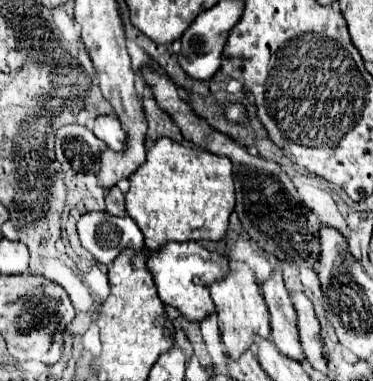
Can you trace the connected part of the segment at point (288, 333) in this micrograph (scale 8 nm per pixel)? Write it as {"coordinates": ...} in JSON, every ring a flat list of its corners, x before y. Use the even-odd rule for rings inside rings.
{"coordinates":[[276,267,270,279,262,285,266,305,270,309,270,327,272,327,272,343,280,349,280,353,302,361,302,349,296,337,296,311,292,309,290,295,282,281,282,269]]}

